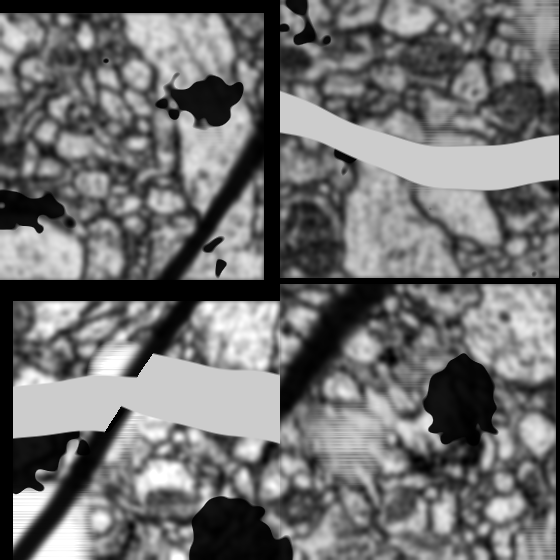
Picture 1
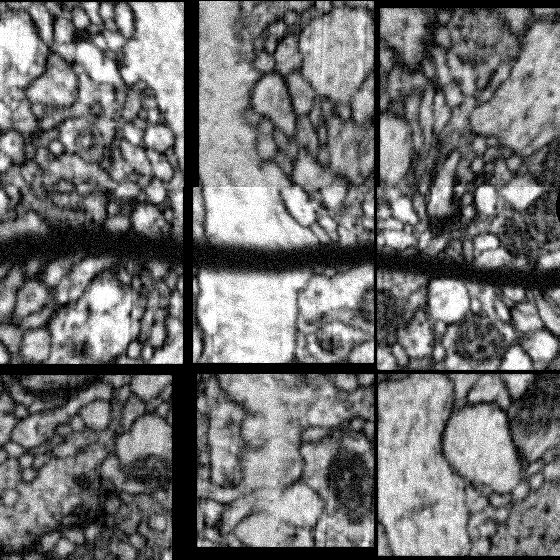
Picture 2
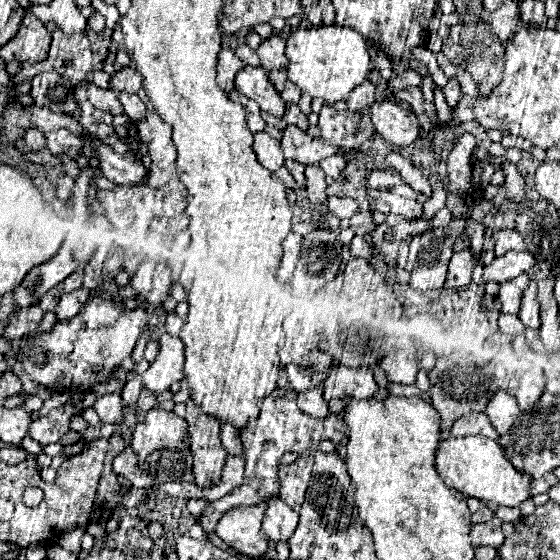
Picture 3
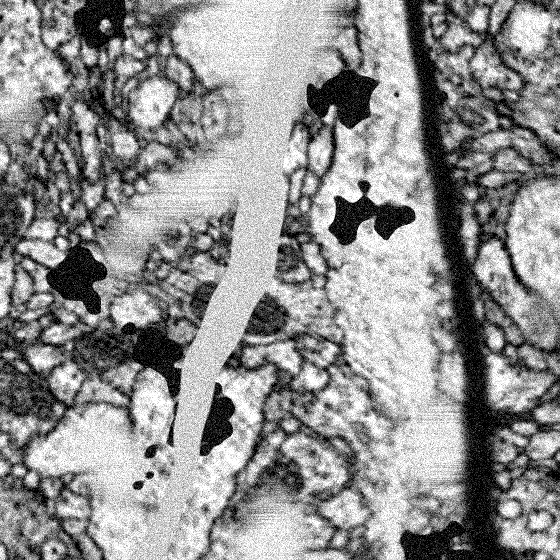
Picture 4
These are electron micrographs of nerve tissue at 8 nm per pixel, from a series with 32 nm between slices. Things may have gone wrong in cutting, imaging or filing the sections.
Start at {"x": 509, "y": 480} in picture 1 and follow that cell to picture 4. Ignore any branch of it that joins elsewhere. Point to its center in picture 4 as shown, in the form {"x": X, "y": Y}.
{"x": 44, "y": 229}

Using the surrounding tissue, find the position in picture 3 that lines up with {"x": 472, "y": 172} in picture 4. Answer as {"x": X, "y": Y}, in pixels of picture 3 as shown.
{"x": 68, "y": 151}

